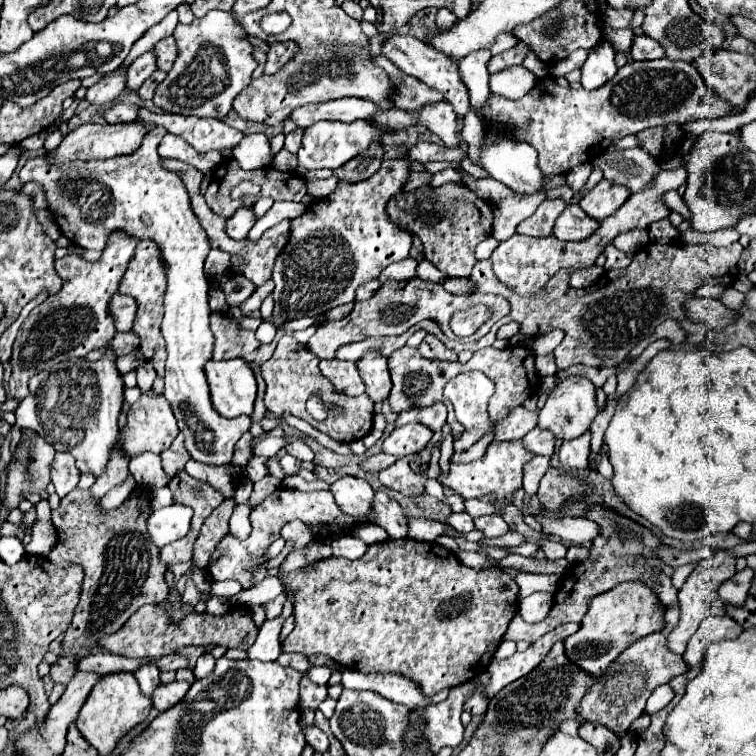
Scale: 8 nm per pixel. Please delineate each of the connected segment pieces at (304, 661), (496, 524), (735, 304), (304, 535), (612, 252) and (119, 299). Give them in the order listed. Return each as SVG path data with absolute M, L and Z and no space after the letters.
M280 653L280 657L276 659L280 665L284 667L292 667L292 669L300 669L302 673L310 669L308 665L308 657L304 653Z
M482 515L474 519L474 529L482 531L486 539L494 539L508 533L508 523L500 515Z
M728 289L728 291L720 297L720 301L722 301L726 307L730 307L730 309L740 309L740 305L744 305L744 293L740 293L740 291L736 291L736 289Z
M298 519L288 523L286 527L282 527L280 535L286 541L293 541L295 549L305 547L315 538L310 528Z
M612 243L604 249L604 255L606 255L606 263L604 265L604 269L606 271L624 269L624 267L632 261L632 257L630 257L630 255L626 255L626 253L618 251Z
M116 293L116 299L110 301L110 313L114 313L116 331L130 331L136 319L136 301L128 295Z

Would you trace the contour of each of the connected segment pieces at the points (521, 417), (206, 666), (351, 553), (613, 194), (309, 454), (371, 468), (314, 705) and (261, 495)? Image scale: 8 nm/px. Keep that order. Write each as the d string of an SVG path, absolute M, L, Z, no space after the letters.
M516 407L510 411L510 415L496 425L496 437L494 441L518 441L522 439L530 429L536 427L536 413L530 413L524 407Z
M204 653L204 655L198 659L196 667L194 667L194 677L196 677L196 679L204 679L204 677L208 677L208 675L214 671L214 667L216 667L216 659L214 659L210 653Z
M340 535L332 541L332 555L344 559L360 559L366 553L366 545L354 535Z
M602 179L590 193L586 193L580 201L580 207L596 221L606 219L612 215L626 199L630 197L630 191L622 185L614 185L608 179Z
M298 441L292 443L292 445L288 445L286 451L288 451L290 455L294 455L296 459L300 459L300 461L312 461L312 459L314 459L314 451L312 451L308 445L298 443Z
M378 453L378 455L370 455L366 457L364 461L360 461L360 467L364 473L378 473L386 467L390 467L396 459L392 455L386 455L386 453Z
M306 675L300 683L300 709L312 709L316 711L320 703L328 697L326 685L314 685Z
M268 475L253 484L253 490L251 493L250 501L248 501L248 507L250 509L256 509L256 505L260 505L268 495L274 493L281 487L281 480Z

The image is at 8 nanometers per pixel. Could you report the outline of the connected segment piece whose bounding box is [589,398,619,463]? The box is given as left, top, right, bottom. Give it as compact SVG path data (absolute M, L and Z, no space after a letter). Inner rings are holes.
M619 398L615 401L608 401L605 409L598 413L590 427L591 441L590 441L590 455L589 462L594 463L600 447L602 447L604 431L610 422L611 417L615 412L615 404L617 405Z

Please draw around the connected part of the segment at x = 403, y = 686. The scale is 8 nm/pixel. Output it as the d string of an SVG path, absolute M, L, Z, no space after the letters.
M342 669L342 685L346 689L376 691L376 693L388 697L390 701L406 705L408 709L444 701L450 692L449 688L445 688L440 693L436 693L434 697L424 697L420 693L418 685L414 685L410 679L406 679L402 675L382 675L382 673L364 675L364 673L356 673L356 671L350 671L350 669Z

